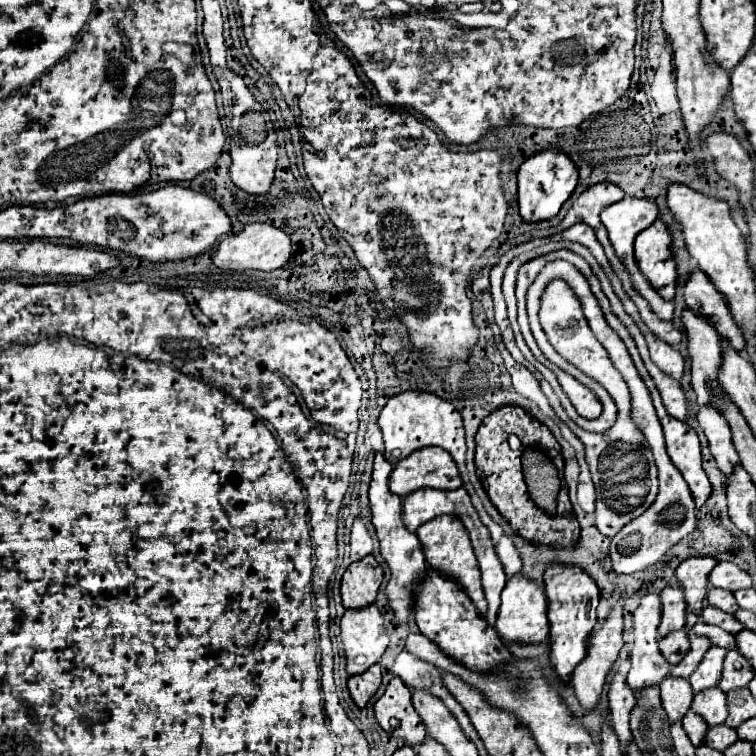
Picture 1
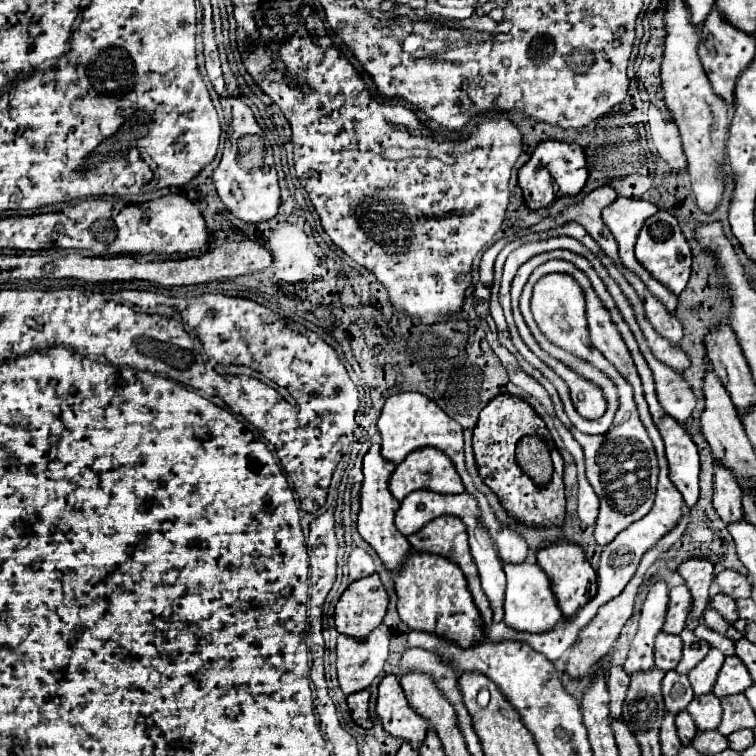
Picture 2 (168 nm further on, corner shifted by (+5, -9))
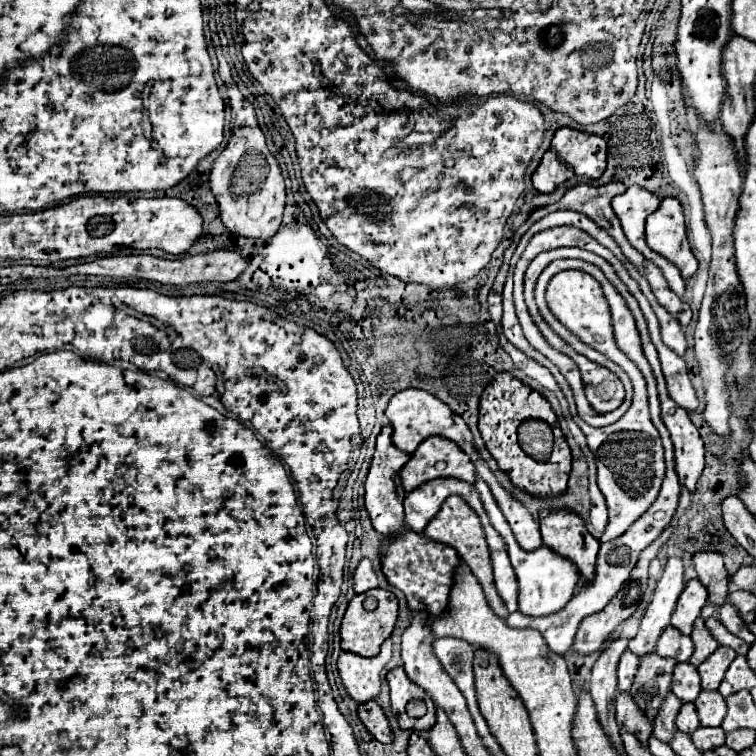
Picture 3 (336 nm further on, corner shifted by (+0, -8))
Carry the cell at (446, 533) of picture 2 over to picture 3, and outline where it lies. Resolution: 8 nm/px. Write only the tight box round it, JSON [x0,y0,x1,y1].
[423,495,509,617]

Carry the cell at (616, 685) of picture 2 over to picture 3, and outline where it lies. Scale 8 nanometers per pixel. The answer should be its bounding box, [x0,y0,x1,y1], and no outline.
[617,651,639,691]

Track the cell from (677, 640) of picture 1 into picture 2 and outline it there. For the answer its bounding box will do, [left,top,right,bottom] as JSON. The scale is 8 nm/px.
[654,632,682,670]

